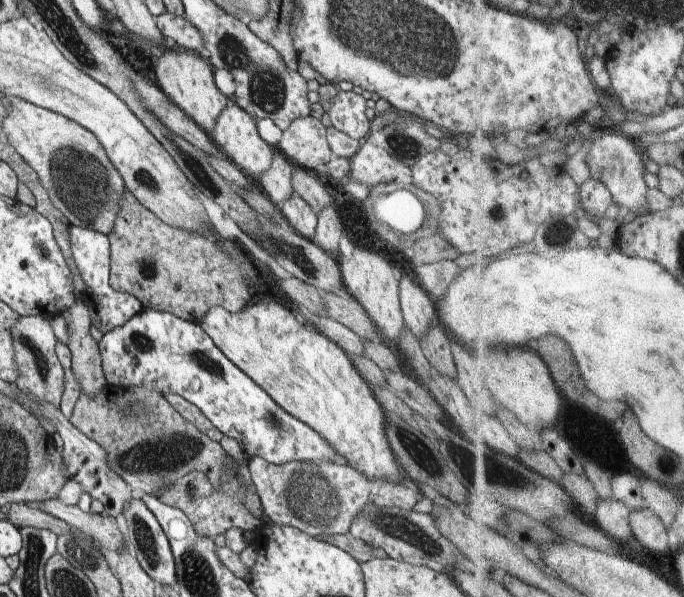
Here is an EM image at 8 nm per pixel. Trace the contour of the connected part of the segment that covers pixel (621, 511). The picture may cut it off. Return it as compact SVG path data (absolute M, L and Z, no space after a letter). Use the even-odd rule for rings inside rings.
M616 496L613 498L601 497L596 512L596 522L612 536L616 536L620 542L628 545L630 538L636 536L631 519L632 512L631 506Z

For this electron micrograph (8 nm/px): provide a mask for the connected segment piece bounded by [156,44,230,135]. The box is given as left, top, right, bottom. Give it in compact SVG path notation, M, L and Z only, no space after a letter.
M171 44L165 48L166 50L156 64L157 84L182 112L188 114L202 130L210 135L214 130L216 118L230 102L227 96L218 90L214 82L214 68L196 51L180 49Z

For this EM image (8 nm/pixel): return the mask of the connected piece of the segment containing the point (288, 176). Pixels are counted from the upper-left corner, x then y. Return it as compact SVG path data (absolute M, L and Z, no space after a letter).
M274 150L270 168L264 170L264 174L260 174L257 181L259 190L278 207L281 207L282 202L286 202L293 192L292 168L293 164L286 156Z

